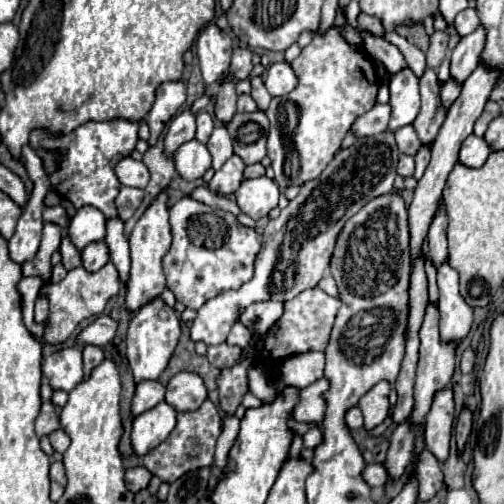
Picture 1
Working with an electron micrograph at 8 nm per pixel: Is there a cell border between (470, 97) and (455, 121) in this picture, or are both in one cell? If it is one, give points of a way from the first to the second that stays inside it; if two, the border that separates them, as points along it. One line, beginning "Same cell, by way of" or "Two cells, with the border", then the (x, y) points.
Same cell, by way of (458, 122)

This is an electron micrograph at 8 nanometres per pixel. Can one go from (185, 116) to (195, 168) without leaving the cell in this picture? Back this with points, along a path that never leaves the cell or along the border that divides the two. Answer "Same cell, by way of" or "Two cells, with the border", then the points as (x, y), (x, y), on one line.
Two cells, with the border (173, 160), (174, 155), (178, 150), (178, 147), (180, 147), (182, 143), (186, 143), (186, 141), (191, 141), (195, 138)

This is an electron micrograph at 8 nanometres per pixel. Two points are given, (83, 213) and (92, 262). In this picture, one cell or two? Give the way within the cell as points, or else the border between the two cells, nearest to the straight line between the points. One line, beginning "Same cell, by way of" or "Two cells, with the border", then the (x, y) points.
Two cells, with the border (81, 252), (82, 249), (86, 247), (86, 245), (89, 245), (93, 242), (105, 240)

